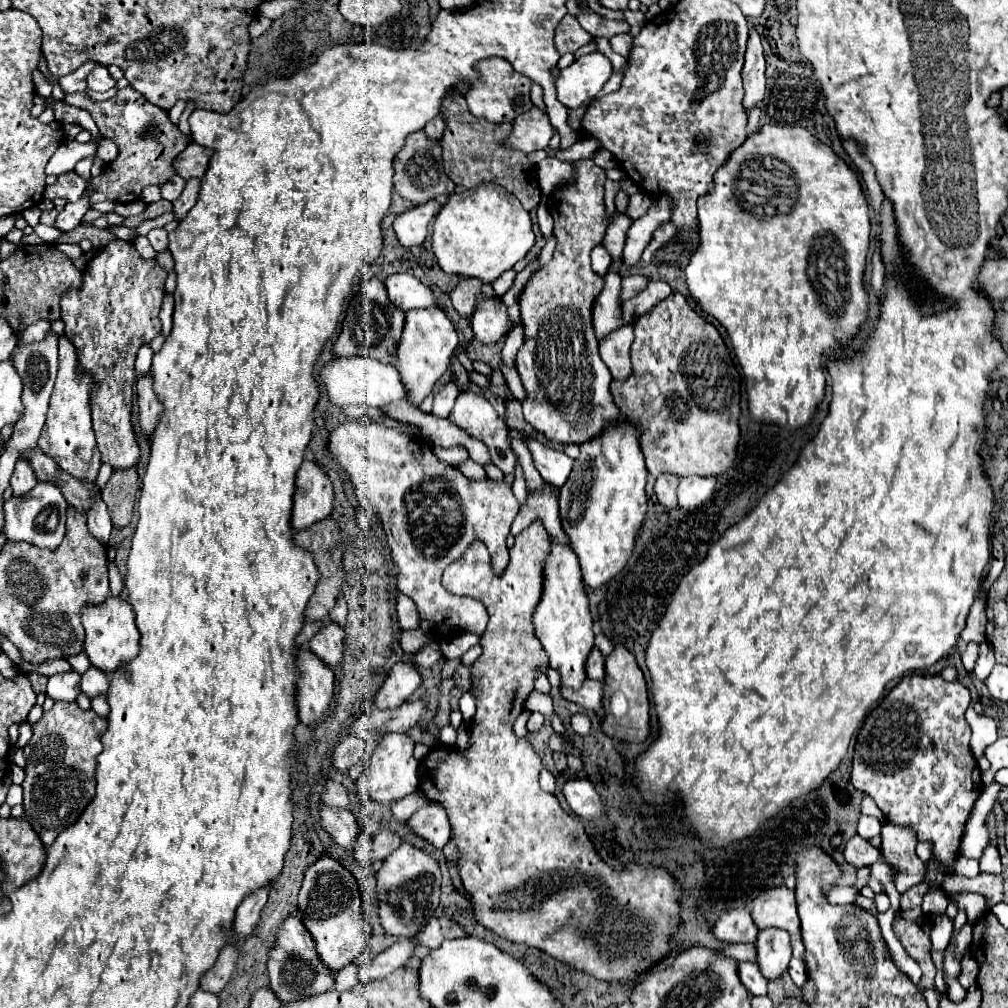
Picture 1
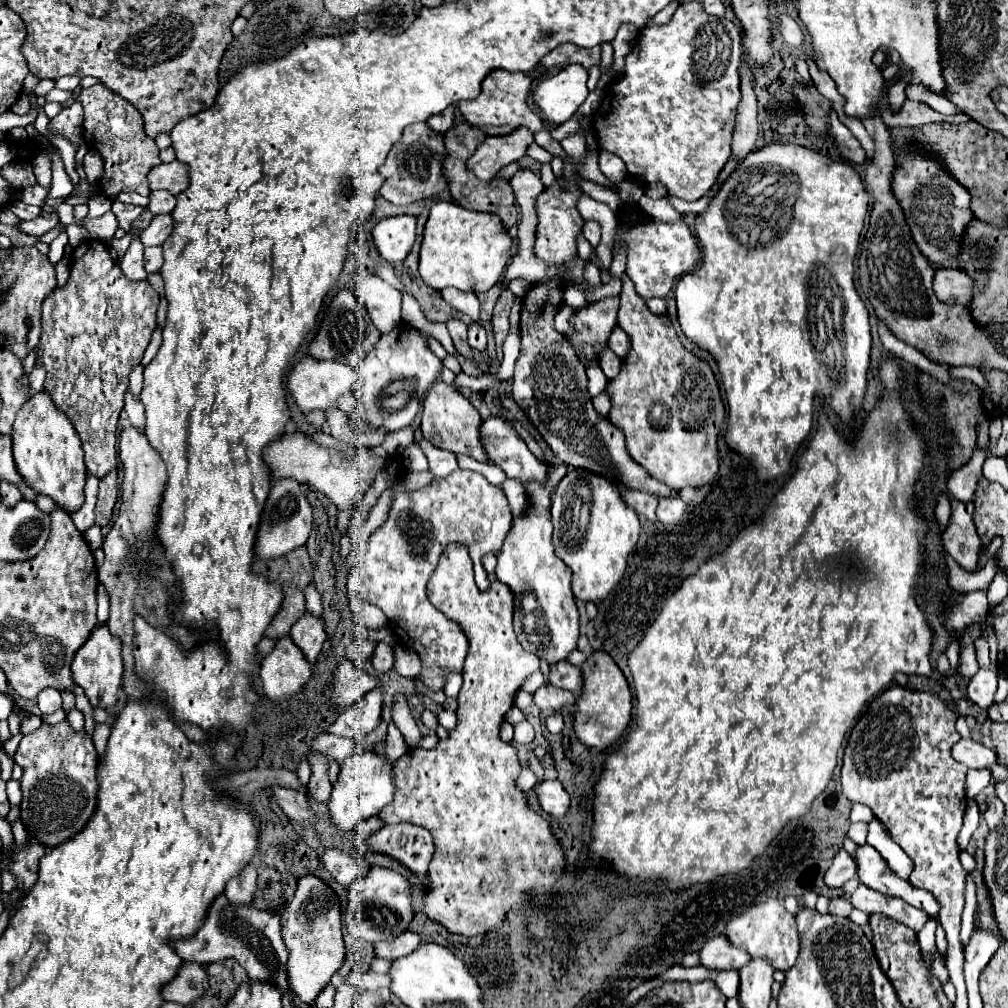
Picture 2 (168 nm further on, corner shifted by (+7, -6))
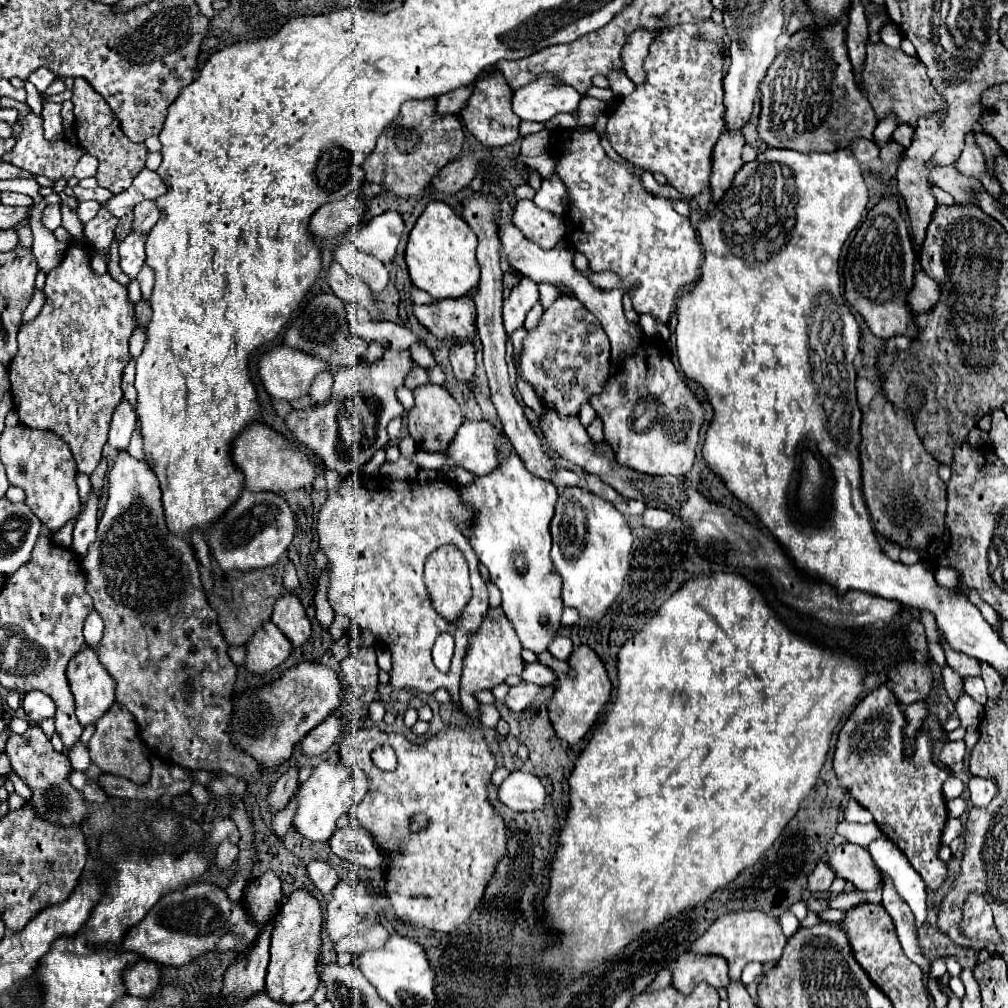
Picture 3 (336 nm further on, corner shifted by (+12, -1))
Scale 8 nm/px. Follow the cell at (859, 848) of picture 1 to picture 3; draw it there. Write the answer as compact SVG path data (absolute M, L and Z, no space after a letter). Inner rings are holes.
M819 862L817 868L807 878L807 888L809 892L827 892L833 878L835 874L831 874L831 868L825 862Z

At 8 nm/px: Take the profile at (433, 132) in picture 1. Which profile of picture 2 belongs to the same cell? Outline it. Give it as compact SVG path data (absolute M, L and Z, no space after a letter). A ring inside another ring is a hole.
M446 107L440 115L432 115L426 123L432 127L432 131L446 133L454 123L454 107Z

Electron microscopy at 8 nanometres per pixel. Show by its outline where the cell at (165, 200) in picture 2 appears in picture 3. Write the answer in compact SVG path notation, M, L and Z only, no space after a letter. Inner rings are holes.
M143 200L133 208L133 222L131 230L137 234L149 234L155 222L159 220L159 208L153 200Z

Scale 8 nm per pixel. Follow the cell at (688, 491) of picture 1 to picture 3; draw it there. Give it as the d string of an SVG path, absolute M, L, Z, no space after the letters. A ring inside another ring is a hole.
M647 508L643 512L643 526L647 526L649 530L663 530L671 520L673 520L673 514L667 514L667 510Z

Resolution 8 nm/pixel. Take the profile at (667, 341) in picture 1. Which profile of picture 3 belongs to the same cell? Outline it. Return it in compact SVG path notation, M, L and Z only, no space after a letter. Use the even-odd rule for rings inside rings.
M647 344L639 348L635 358L629 358L623 368L611 376L611 382L607 382L607 390L591 398L589 404L595 408L597 416L603 422L603 442L613 448L617 464L651 476L685 476L691 470L695 462L695 448L699 442L699 428L703 424L703 406L695 398L693 390L679 378L671 358L657 346Z

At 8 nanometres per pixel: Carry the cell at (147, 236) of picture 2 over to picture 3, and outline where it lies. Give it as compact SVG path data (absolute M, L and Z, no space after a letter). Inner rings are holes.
M129 234L119 246L121 272L125 272L131 280L139 274L139 270L141 270L141 266L145 262L145 254L143 254L145 240L147 238L139 238L139 234Z

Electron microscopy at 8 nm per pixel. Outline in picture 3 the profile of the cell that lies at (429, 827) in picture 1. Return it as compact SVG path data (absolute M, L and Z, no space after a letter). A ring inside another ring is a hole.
M349 824L341 830L335 830L329 846L331 852L347 862L355 862L363 868L385 870L385 854L379 850L379 846L375 846L375 840L363 828Z

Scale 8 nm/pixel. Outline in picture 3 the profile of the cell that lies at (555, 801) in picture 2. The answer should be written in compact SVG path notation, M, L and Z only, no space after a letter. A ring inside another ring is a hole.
M511 772L497 788L497 798L517 812L535 812L545 806L545 788L533 774Z

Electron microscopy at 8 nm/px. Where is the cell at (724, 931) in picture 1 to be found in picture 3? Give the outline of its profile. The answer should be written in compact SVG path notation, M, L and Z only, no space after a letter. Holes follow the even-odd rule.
M681 954L675 962L669 964L669 970L673 972L671 986L677 988L681 994L691 994L691 990L699 982L707 982L713 988L727 988L727 962L723 958L715 956L693 956L693 954Z

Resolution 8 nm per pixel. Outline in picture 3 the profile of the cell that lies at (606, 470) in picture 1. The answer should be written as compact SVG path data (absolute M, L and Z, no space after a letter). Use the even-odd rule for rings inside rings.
M567 486L555 506L551 536L551 560L563 582L563 606L575 608L581 620L597 624L605 616L607 608L617 600L629 572L633 536L627 520L615 510L615 506L603 502L603 498Z

